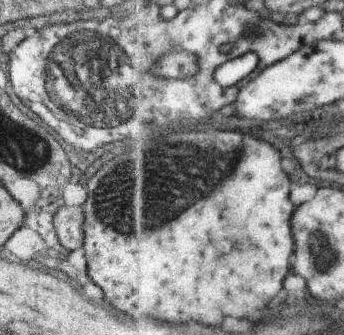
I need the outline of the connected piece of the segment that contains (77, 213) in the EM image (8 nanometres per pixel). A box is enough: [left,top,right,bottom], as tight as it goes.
[53,205,84,251]

